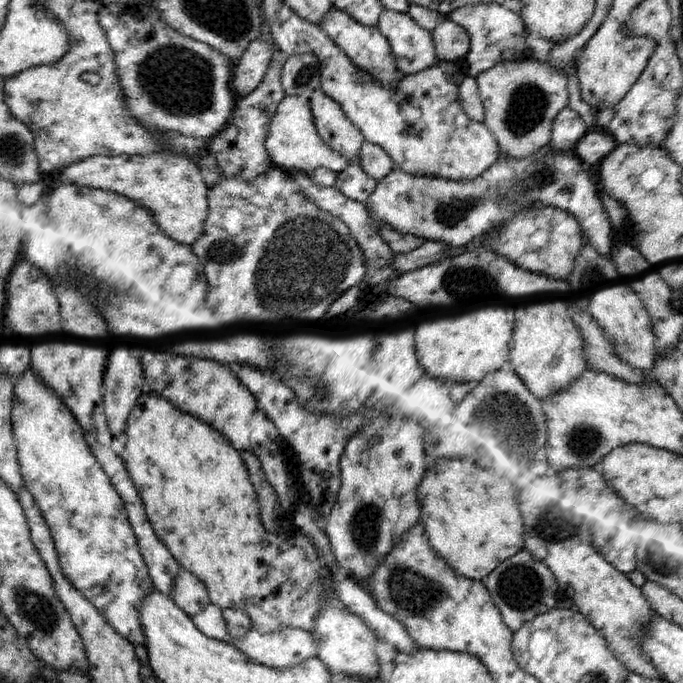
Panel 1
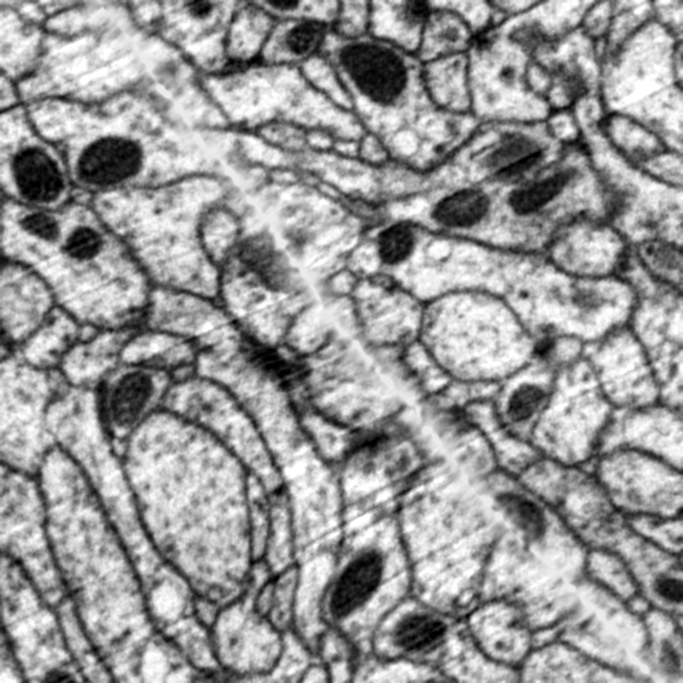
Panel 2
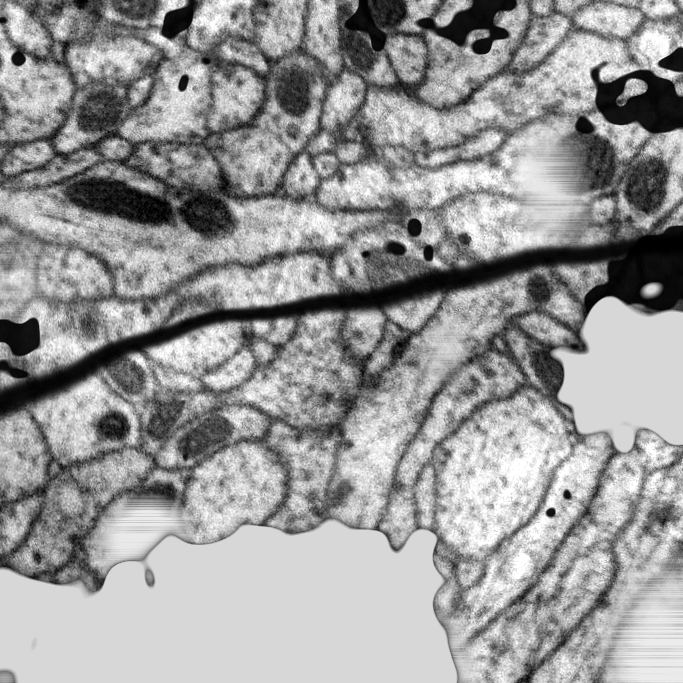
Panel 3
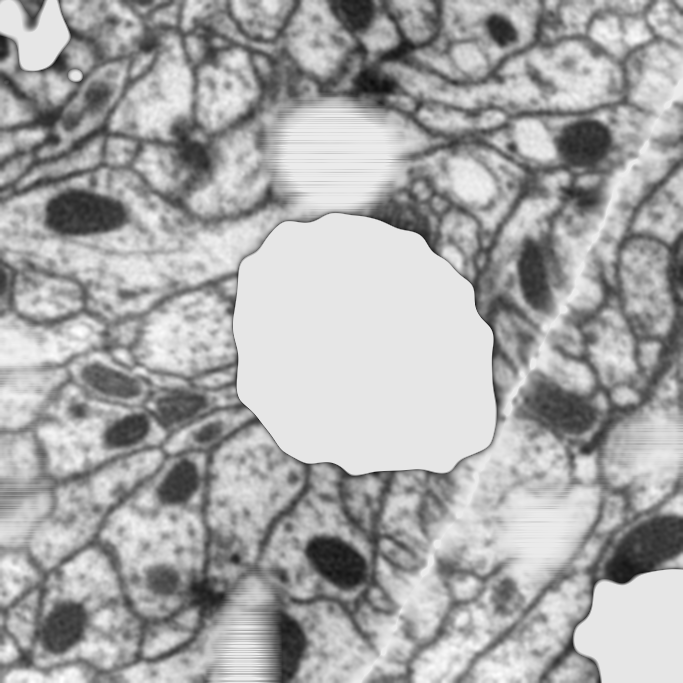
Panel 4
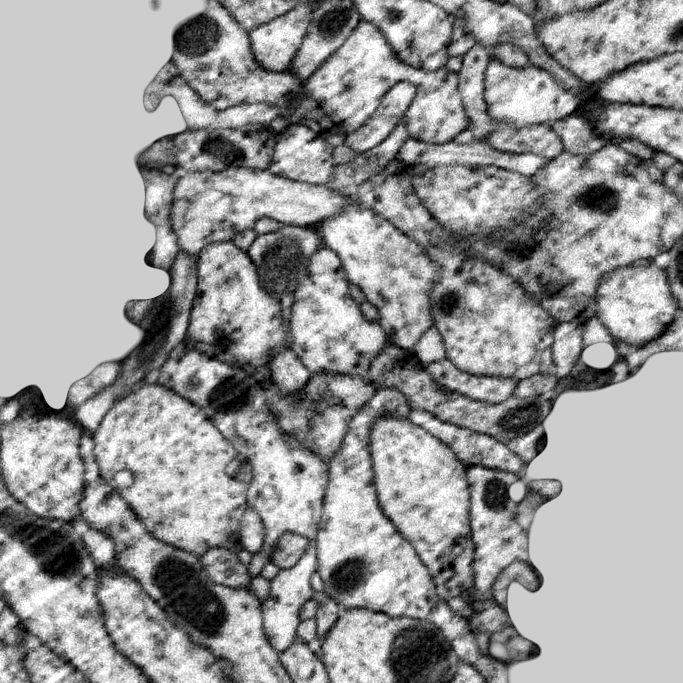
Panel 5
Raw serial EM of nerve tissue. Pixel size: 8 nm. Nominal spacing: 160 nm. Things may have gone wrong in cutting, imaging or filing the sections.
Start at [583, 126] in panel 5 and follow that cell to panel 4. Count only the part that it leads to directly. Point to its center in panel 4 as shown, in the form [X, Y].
[89, 155]

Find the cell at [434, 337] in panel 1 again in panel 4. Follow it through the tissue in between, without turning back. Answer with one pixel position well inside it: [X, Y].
[195, 335]

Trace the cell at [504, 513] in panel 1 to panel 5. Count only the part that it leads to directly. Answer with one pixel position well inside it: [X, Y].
[421, 489]

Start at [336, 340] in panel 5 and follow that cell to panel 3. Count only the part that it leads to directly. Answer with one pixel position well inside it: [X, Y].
[365, 320]

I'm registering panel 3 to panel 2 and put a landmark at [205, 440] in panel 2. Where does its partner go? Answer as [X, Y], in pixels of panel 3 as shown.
[483, 423]

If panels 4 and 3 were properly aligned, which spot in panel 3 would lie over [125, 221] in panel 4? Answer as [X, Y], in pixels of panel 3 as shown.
[138, 205]

